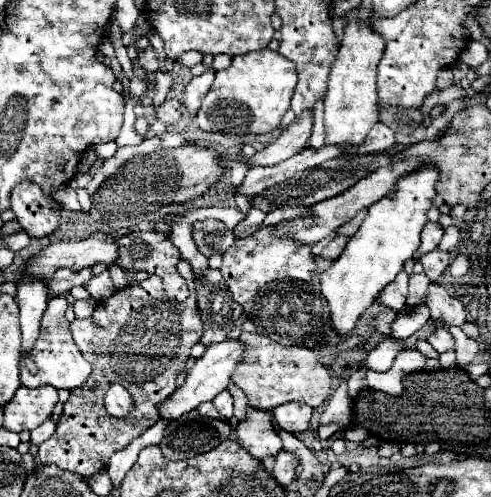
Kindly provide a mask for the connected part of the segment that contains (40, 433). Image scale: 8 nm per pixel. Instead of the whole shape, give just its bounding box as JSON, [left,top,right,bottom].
[31,420,55,446]

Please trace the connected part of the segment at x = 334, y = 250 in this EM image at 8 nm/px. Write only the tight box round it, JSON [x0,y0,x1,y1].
[321,234,347,262]

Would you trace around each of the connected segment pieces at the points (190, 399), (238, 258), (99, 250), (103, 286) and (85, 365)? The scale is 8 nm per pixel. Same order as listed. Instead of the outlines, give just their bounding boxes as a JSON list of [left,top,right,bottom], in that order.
[[159,340,245,420],[221,230,317,304],[23,232,117,280],[85,270,109,300],[19,296,91,390]]

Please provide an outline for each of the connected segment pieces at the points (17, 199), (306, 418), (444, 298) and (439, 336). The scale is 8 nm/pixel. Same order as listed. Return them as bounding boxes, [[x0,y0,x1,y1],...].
[[11,182,61,238],[273,402,313,434],[425,284,467,326],[427,328,455,352]]

